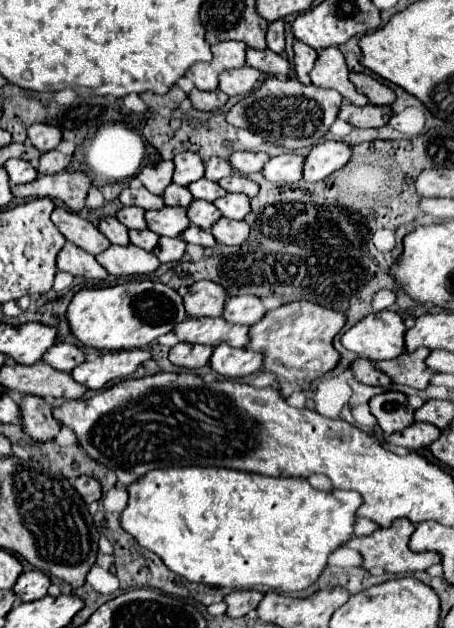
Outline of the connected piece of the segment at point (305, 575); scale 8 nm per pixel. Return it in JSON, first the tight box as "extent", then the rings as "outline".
{"extent":[121,467,361,593],"outline":[[[165,467],[165,469],[153,469],[145,477],[139,477],[135,483],[127,487],[129,491],[129,503],[125,511],[121,513],[121,527],[133,535],[133,539],[147,551],[153,551],[163,559],[163,563],[177,575],[183,575],[187,581],[193,583],[205,583],[205,585],[219,585],[219,587],[253,587],[253,585],[267,585],[271,589],[281,589],[285,593],[301,591],[309,587],[323,567],[327,565],[327,557],[331,551],[341,547],[349,537],[353,535],[353,521],[355,511],[361,505],[361,495],[357,491],[319,491],[309,485],[307,479],[299,477],[265,477],[257,473],[247,471],[235,471],[225,467]]]}

